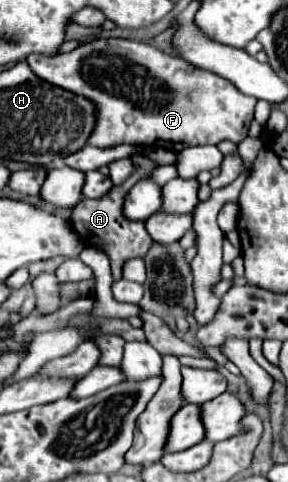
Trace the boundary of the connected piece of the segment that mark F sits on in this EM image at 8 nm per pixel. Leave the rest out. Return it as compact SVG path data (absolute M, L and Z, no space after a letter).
M91 39L81 43L69 53L57 55L31 55L29 65L35 75L43 81L51 81L73 93L83 93L99 105L99 125L91 135L89 145L93 147L115 147L115 145L137 145L137 147L163 147L179 153L191 145L217 145L223 139L239 143L249 129L255 111L255 97L247 97L237 87L205 69L199 69L185 59L161 53L151 43L129 41L129 39Z

